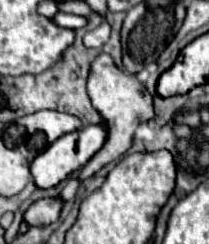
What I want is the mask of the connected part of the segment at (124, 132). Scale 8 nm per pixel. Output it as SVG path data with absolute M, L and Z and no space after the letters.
M98 54L96 60L90 66L90 74L88 74L88 94L92 100L92 106L102 114L102 118L106 120L108 126L108 140L104 142L102 150L96 152L86 166L78 172L78 180L86 180L92 174L96 174L100 168L104 168L108 162L112 162L114 158L120 158L122 154L128 152L128 148L132 146L132 136L134 130L138 128L140 122L146 122L154 116L154 104L152 104L152 94L146 90L146 86L142 82L136 80L136 76L132 74L124 74L114 60L108 54Z

